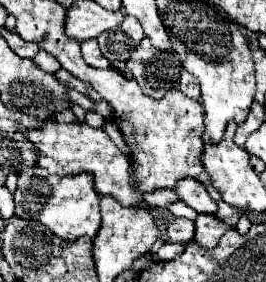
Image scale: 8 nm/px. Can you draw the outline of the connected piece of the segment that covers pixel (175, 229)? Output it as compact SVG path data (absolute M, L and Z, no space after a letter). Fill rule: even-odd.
M176 217L168 224L168 240L173 243L186 244L194 238L195 223L188 218Z

